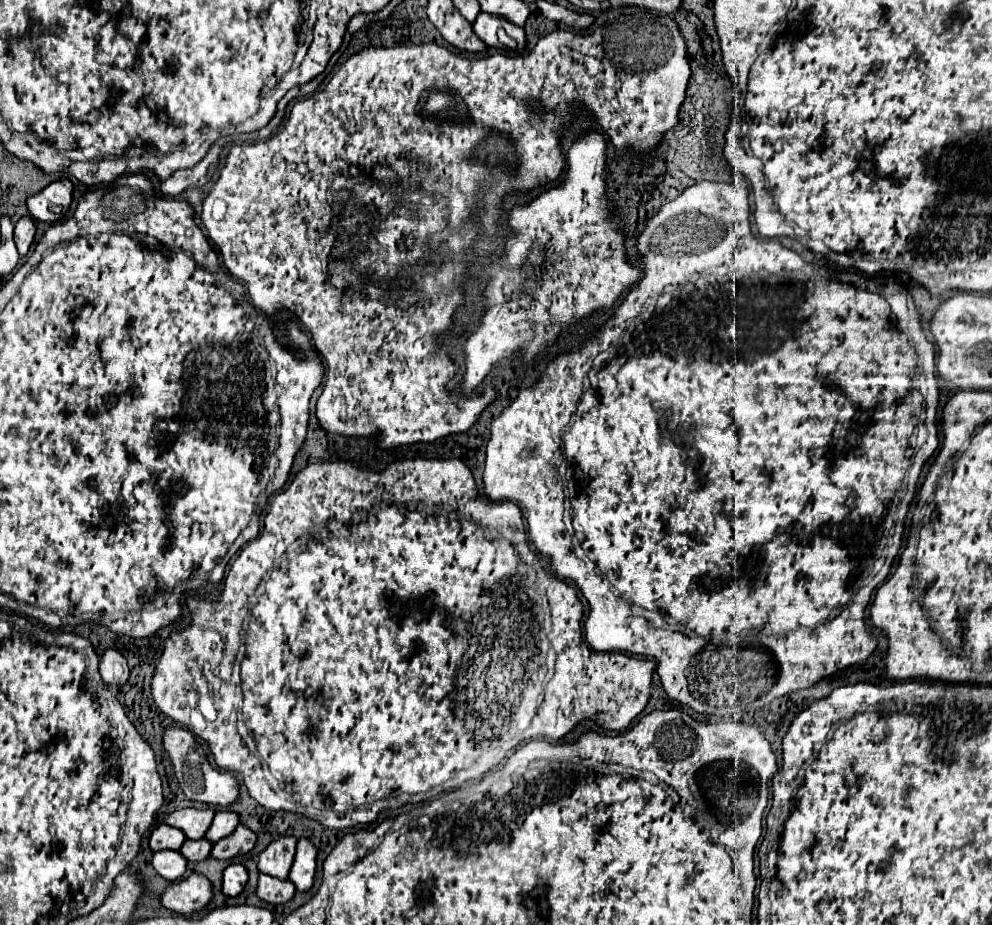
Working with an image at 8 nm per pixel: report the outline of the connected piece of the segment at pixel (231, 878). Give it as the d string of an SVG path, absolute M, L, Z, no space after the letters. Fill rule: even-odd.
M233 863L225 869L223 873L223 893L229 895L229 897L235 897L243 891L245 883L247 883L247 869L239 863Z

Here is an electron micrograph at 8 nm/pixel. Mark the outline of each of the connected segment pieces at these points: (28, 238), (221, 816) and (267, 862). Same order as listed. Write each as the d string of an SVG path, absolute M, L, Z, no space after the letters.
M23 215L17 223L15 223L15 243L17 243L17 249L19 249L19 255L27 255L31 243L33 243L33 237L35 237L35 219L31 215Z
M227 809L225 811L217 811L217 815L215 815L215 819L213 819L213 823L211 823L205 839L209 839L209 841L215 843L215 841L227 837L229 833L233 833L237 825L239 825L239 813L227 811Z
M283 835L267 845L267 849L259 855L259 871L265 875L273 875L279 879L285 879L291 871L293 857L295 857L295 847L297 847L297 837L293 835Z

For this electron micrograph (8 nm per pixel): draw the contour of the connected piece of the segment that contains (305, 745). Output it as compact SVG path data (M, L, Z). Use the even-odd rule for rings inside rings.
M405 459L405 461L391 463L385 471L379 471L379 473L353 467L351 463L309 465L295 475L295 479L285 491L273 497L273 505L269 507L265 515L260 535L253 541L249 541L239 551L237 559L233 561L225 577L223 589L215 595L216 597L201 598L193 595L185 597L184 604L190 610L193 623L181 633L173 633L165 641L163 655L157 661L157 669L153 675L153 701L167 717L171 717L179 725L187 727L193 735L203 739L209 745L209 751L213 753L215 763L221 769L241 773L249 795L259 805L271 811L297 811L297 813L303 811L305 815L321 821L329 829L347 829L347 827L371 823L377 817L377 813L385 809L401 807L405 803L403 797L401 799L387 799L387 797L399 797L403 793L409 793L409 795L427 793L427 797L433 797L465 781L477 781L479 777L483 777L485 771L499 765L503 757L511 749L515 749L515 745L519 745L521 741L529 741L537 737L559 741L581 719L593 719L597 725L603 725L607 729L617 729L617 731L627 729L633 723L633 719L641 715L641 711L645 709L649 701L651 675L653 675L655 663L651 659L637 659L633 655L597 653L589 649L589 645L581 637L583 603L577 597L577 591L565 581L549 575L549 571L545 571L541 565L535 571L535 557L537 555L529 549L529 543L527 543L521 509L515 503L493 505L477 497L475 479L469 467L461 463L459 459L449 459L449 461ZM265 573L267 573L265 591L263 595L259 595L253 609L249 609L251 607L249 595L255 593ZM244 621L248 624L247 628L243 628ZM241 643L245 646L245 655L240 662L240 681L233 681L233 663ZM242 720L250 733L253 733L261 761L267 763L267 766L259 761L255 750L247 749L238 729L238 722ZM271 775L280 784L283 783L278 791L275 791L267 781Z

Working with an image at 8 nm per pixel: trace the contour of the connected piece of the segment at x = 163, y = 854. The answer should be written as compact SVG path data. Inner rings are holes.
M157 851L151 859L155 871L167 881L177 881L183 877L187 869L187 859L179 855L179 851Z

